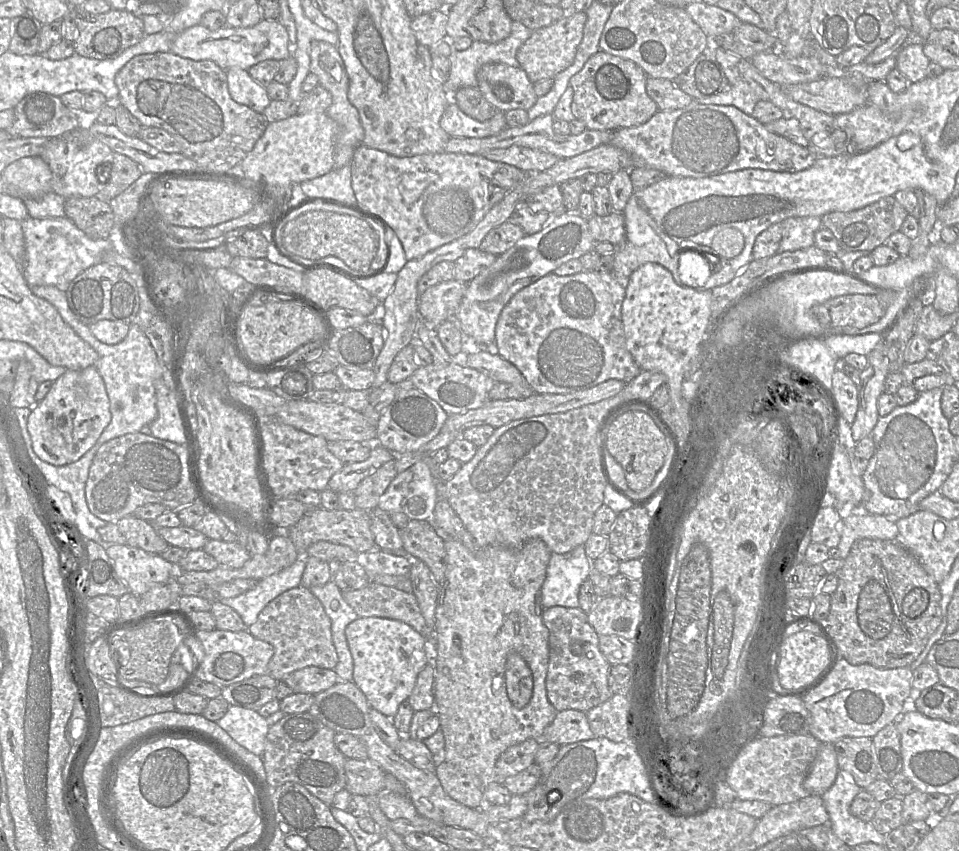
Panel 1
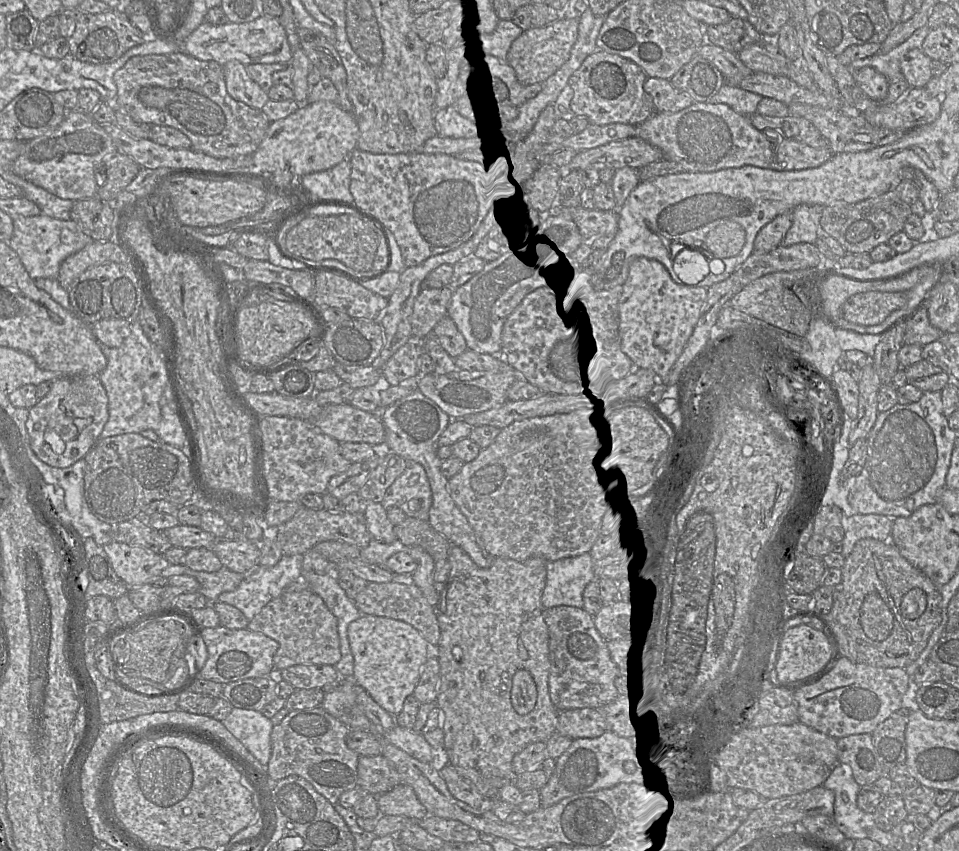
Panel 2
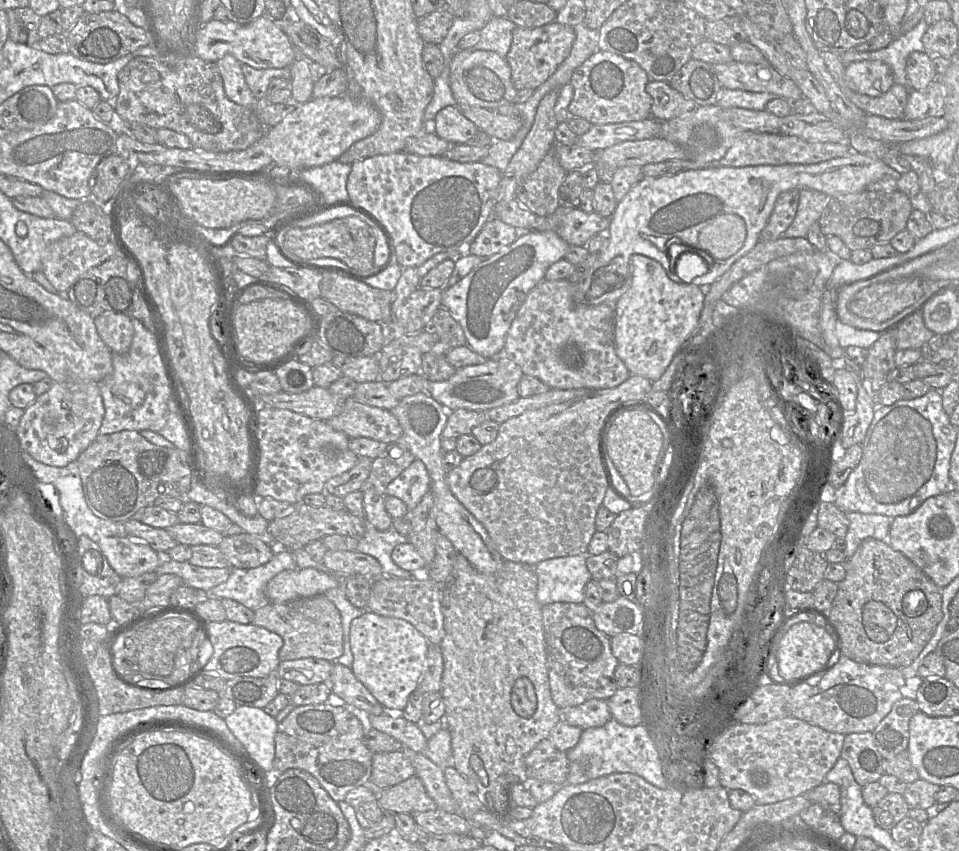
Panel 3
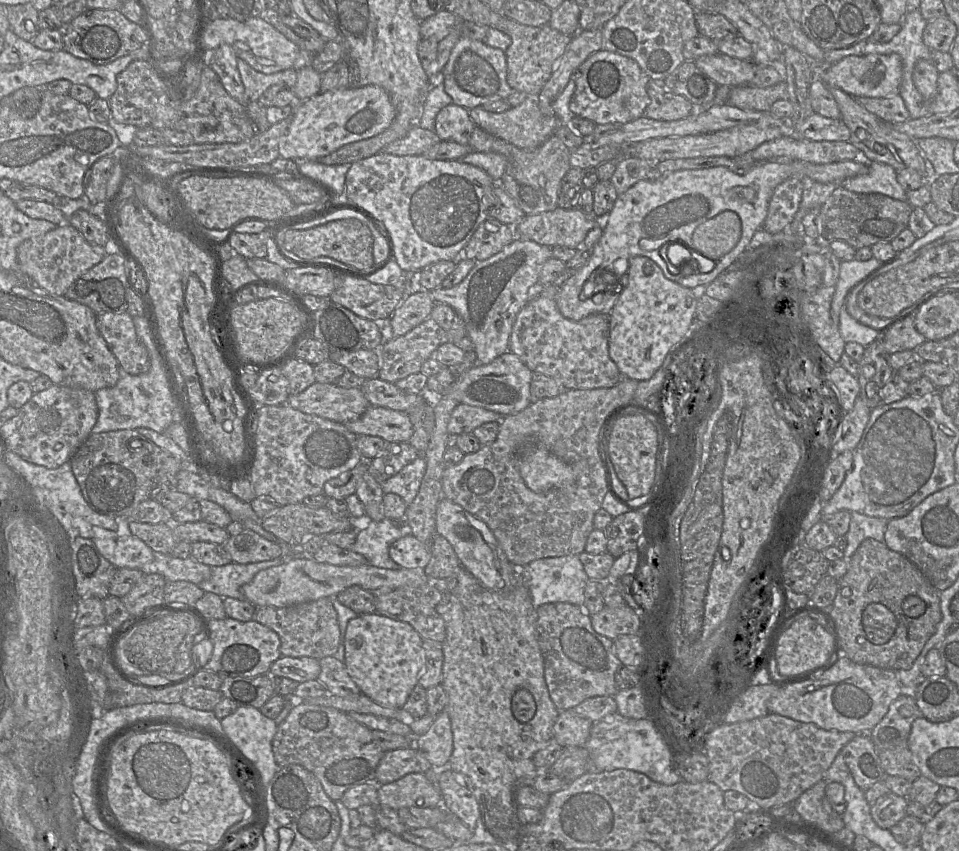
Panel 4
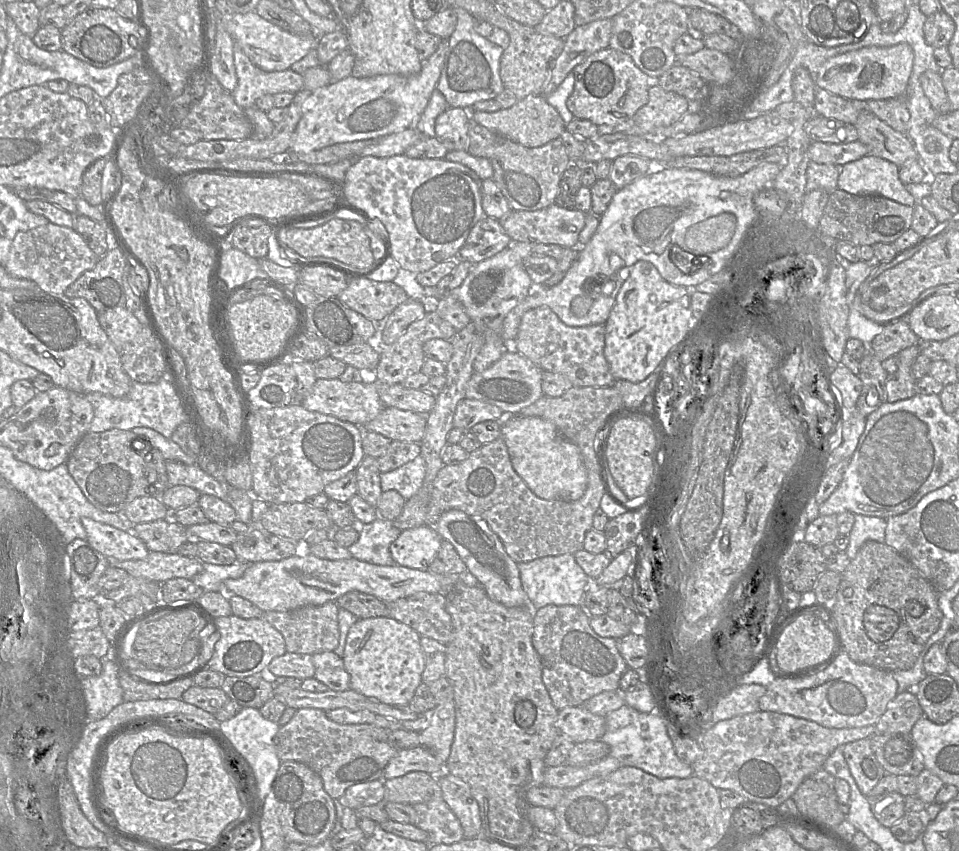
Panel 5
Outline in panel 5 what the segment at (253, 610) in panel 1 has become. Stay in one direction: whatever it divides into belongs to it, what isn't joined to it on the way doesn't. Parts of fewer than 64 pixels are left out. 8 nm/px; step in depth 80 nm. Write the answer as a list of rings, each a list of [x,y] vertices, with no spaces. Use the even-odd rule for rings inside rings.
[[[238,560],[231,565],[203,563],[202,572],[195,575],[191,581],[203,591],[223,590],[225,580],[240,578],[250,564],[253,563]]]

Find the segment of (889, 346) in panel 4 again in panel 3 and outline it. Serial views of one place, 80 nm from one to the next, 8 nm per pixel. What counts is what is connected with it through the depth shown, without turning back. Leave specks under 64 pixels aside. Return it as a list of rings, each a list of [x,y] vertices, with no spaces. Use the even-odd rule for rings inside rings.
[[[921,310],[915,311],[896,328],[897,350],[920,349],[935,336],[926,328]]]

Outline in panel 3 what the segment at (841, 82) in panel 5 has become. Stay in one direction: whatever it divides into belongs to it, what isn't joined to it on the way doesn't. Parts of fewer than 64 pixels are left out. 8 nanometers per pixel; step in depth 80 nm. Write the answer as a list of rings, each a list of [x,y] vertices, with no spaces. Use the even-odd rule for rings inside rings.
[[[877,60],[854,61],[845,67],[849,87],[861,94],[880,97],[894,84],[891,68]]]

